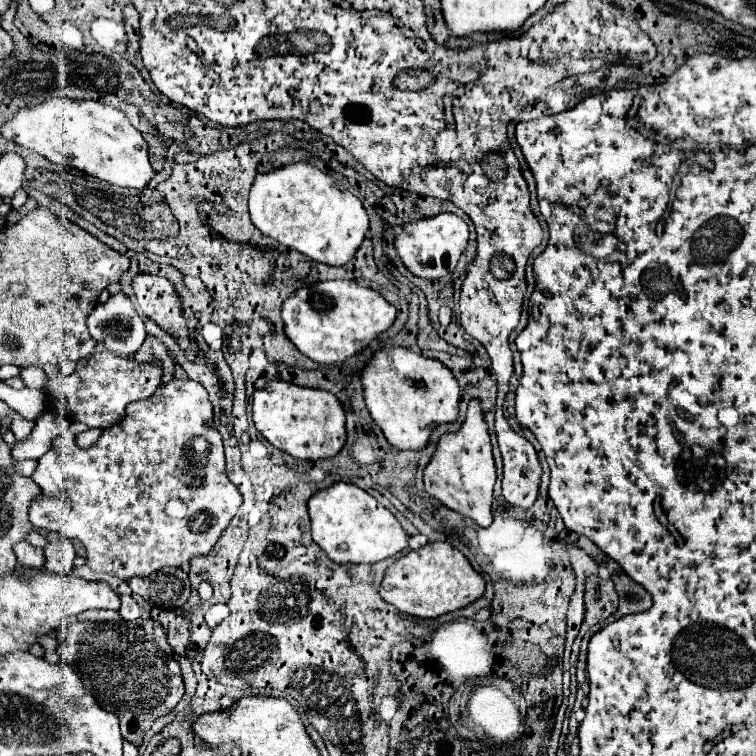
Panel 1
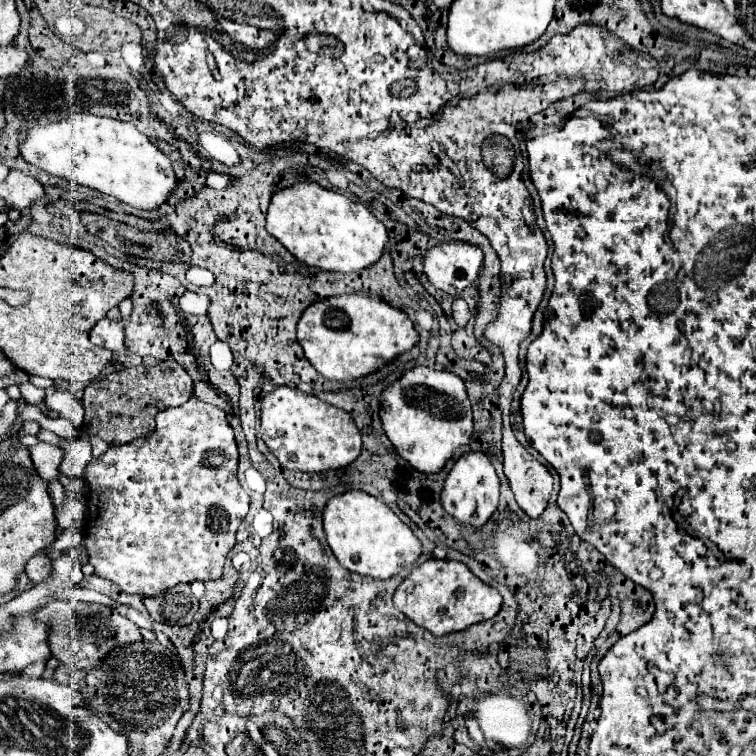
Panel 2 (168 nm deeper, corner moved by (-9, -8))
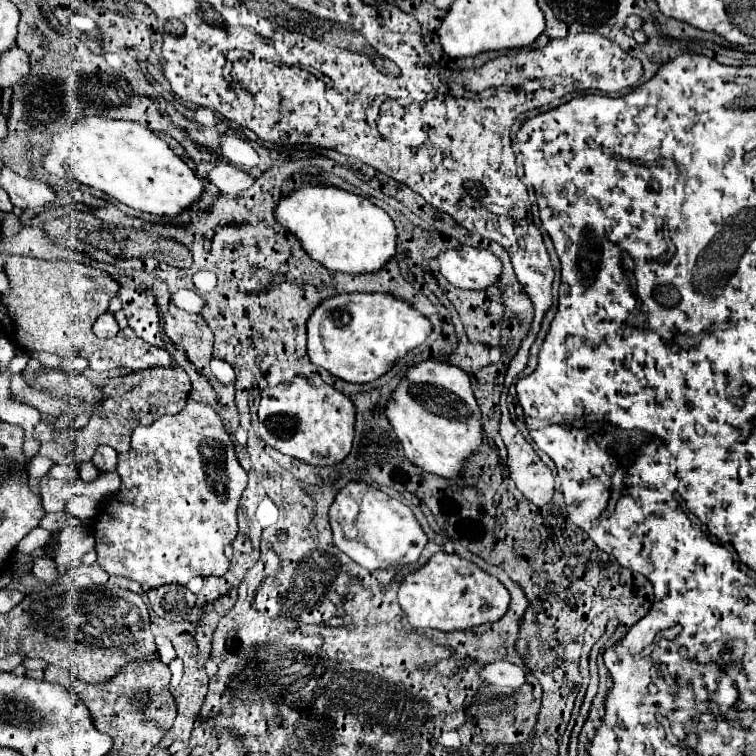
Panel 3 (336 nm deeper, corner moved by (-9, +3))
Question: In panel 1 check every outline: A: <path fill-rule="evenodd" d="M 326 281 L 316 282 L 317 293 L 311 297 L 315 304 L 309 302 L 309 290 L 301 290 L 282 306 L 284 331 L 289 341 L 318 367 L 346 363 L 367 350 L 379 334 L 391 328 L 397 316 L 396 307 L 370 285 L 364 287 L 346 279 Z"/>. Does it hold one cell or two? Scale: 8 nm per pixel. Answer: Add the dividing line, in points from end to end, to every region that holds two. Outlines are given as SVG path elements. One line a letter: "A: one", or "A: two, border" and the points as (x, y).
A: one

